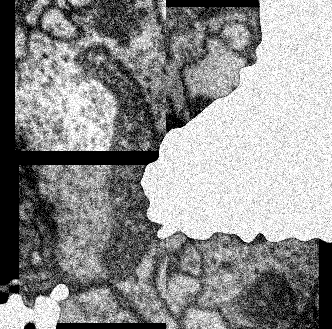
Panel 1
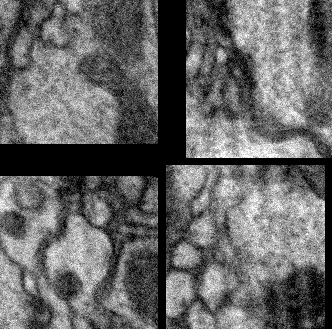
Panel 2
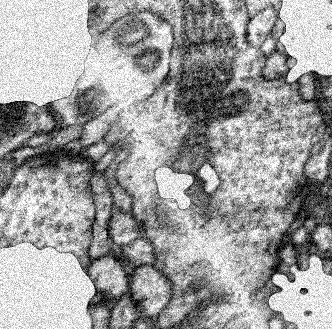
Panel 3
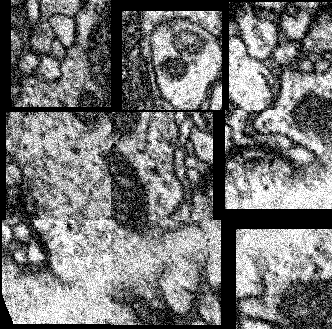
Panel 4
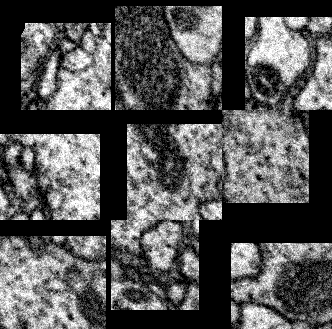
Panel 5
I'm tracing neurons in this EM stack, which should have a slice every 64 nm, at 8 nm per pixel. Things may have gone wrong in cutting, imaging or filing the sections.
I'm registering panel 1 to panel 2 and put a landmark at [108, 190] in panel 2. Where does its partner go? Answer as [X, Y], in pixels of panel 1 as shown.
[246, 13]

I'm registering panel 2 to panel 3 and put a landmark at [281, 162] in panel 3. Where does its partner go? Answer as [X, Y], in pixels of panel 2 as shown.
[46, 130]

